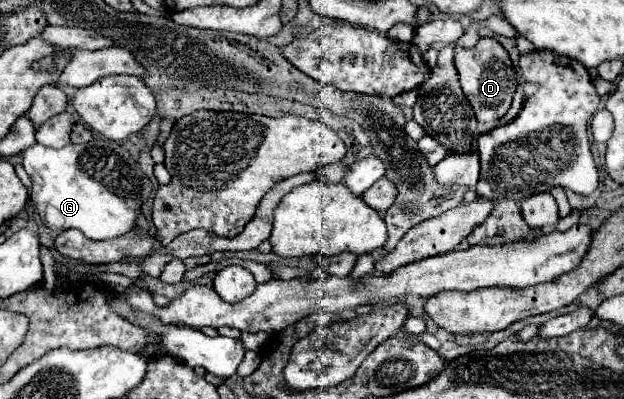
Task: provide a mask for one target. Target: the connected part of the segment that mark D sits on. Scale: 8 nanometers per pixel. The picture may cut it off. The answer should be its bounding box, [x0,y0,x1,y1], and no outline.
[454,37,518,121]

